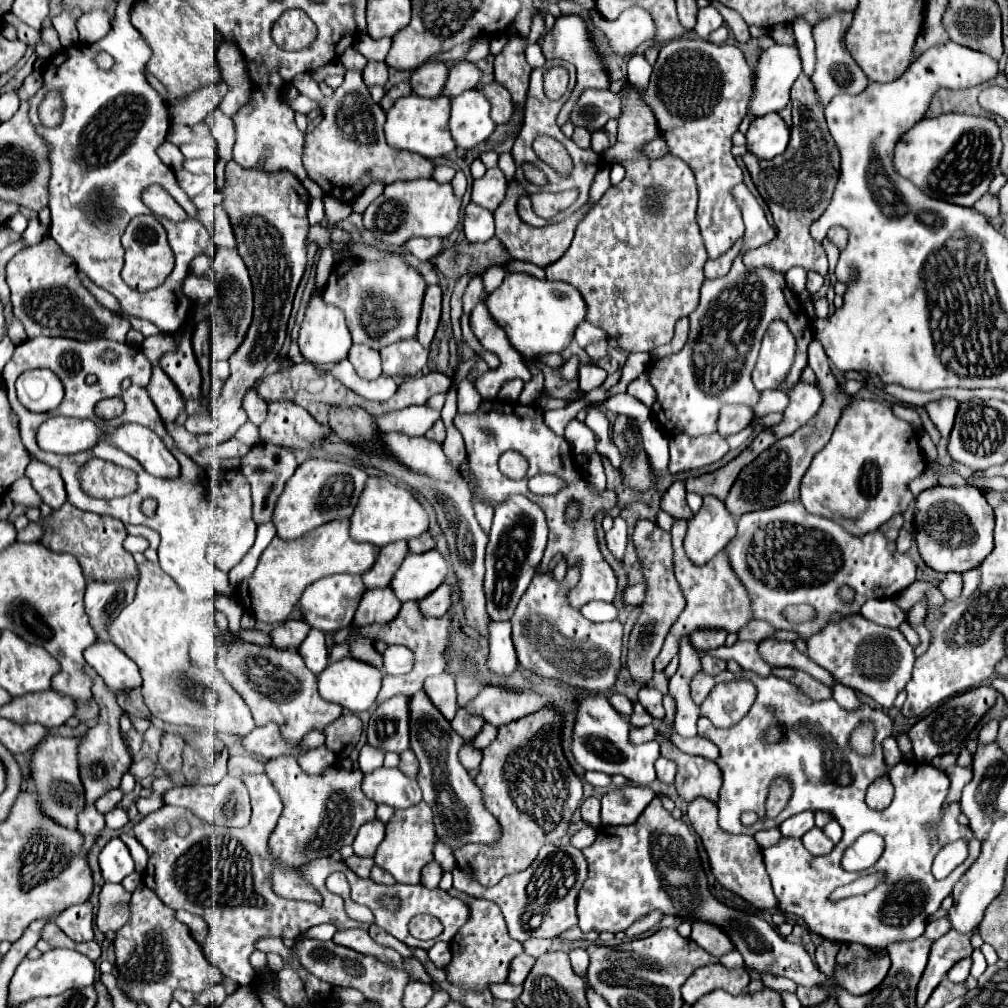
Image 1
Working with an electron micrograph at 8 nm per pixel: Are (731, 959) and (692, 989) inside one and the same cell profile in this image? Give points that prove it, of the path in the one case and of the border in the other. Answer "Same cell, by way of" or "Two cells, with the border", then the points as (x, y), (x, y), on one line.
Two cells, with the border (717, 961), (721, 963), (721, 965), (724, 965), (727, 969), (745, 968)

